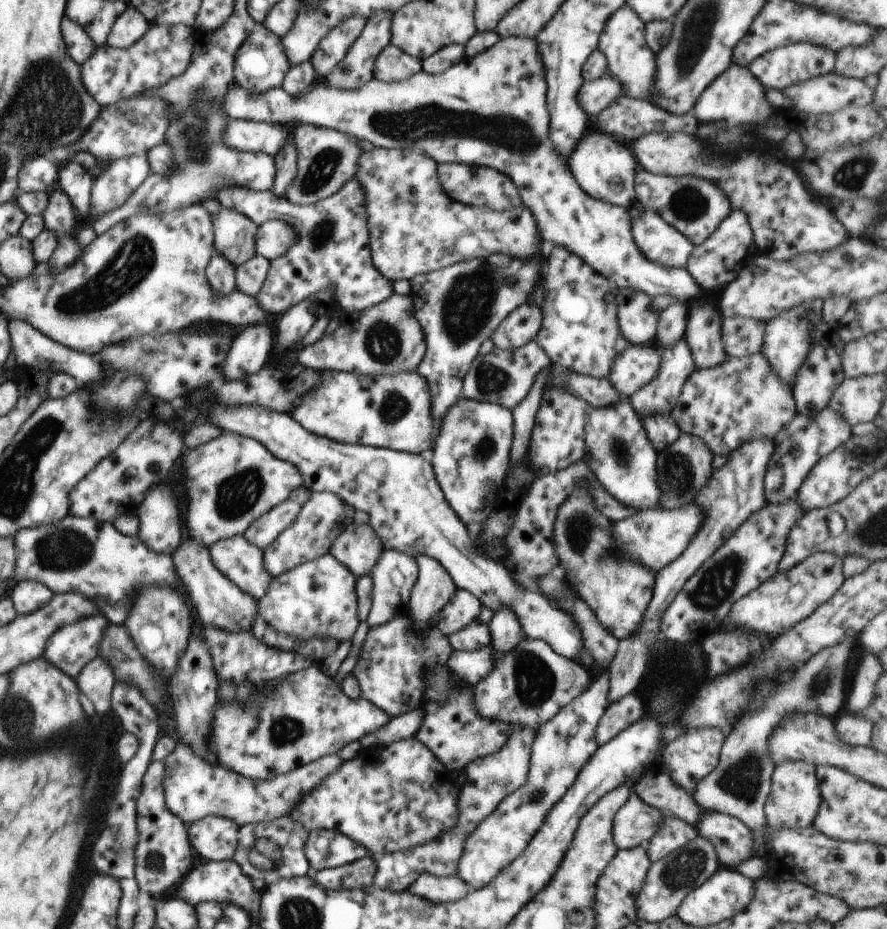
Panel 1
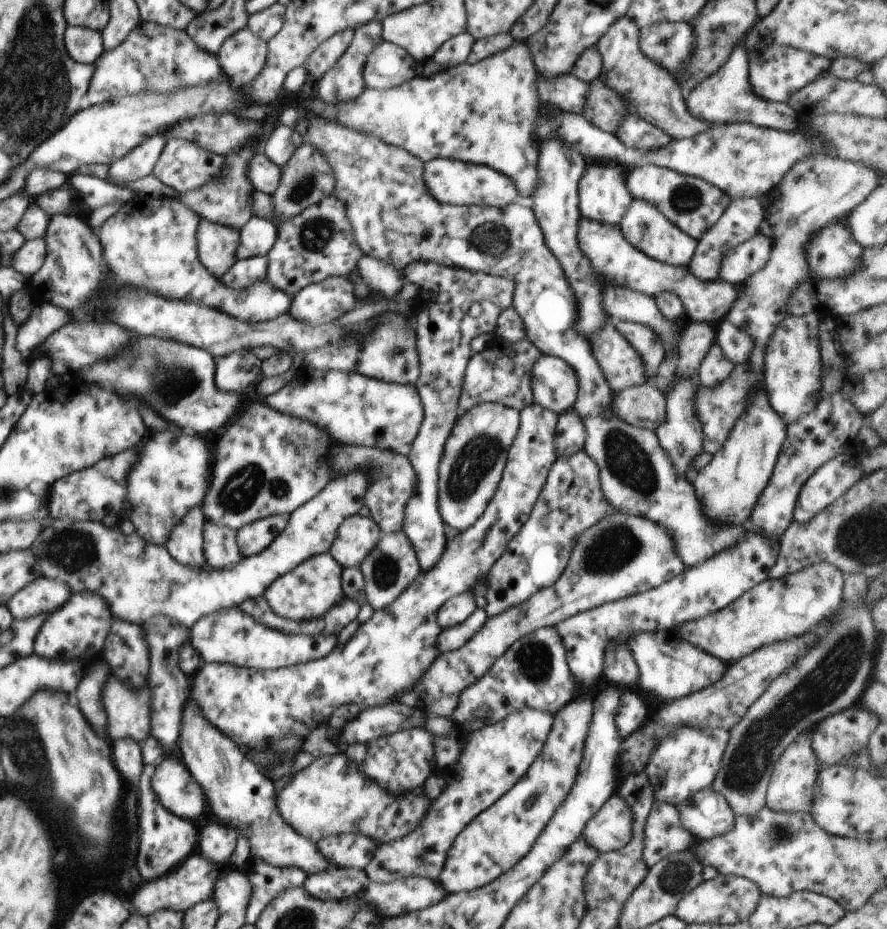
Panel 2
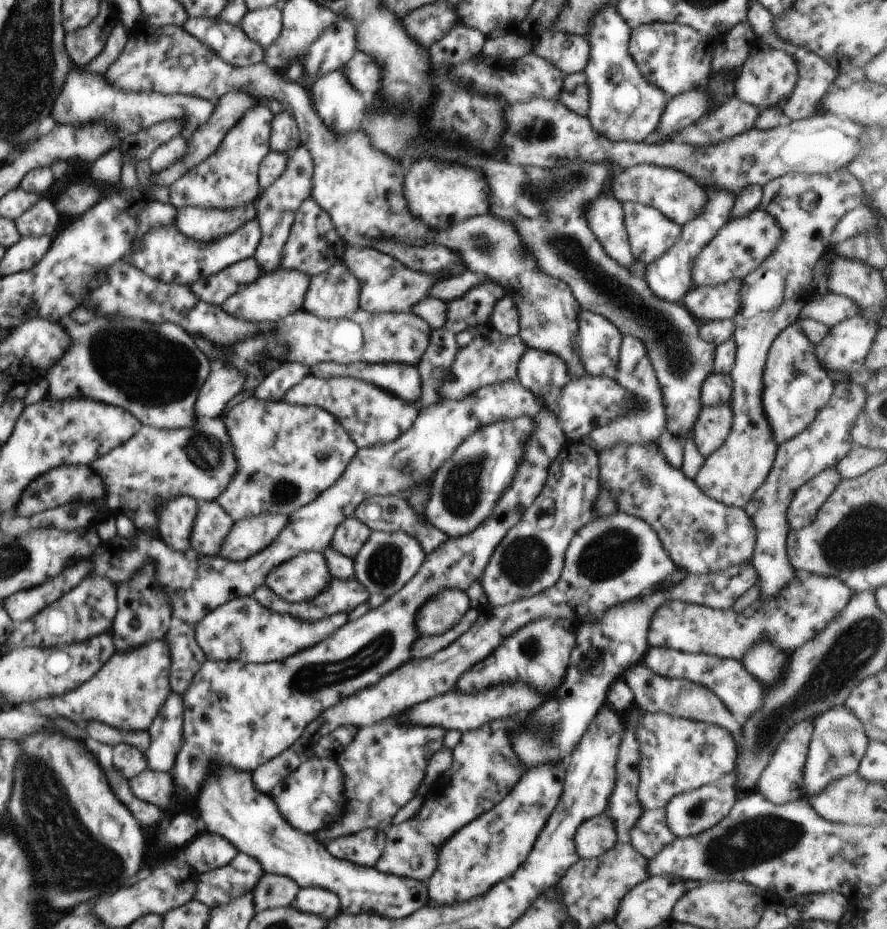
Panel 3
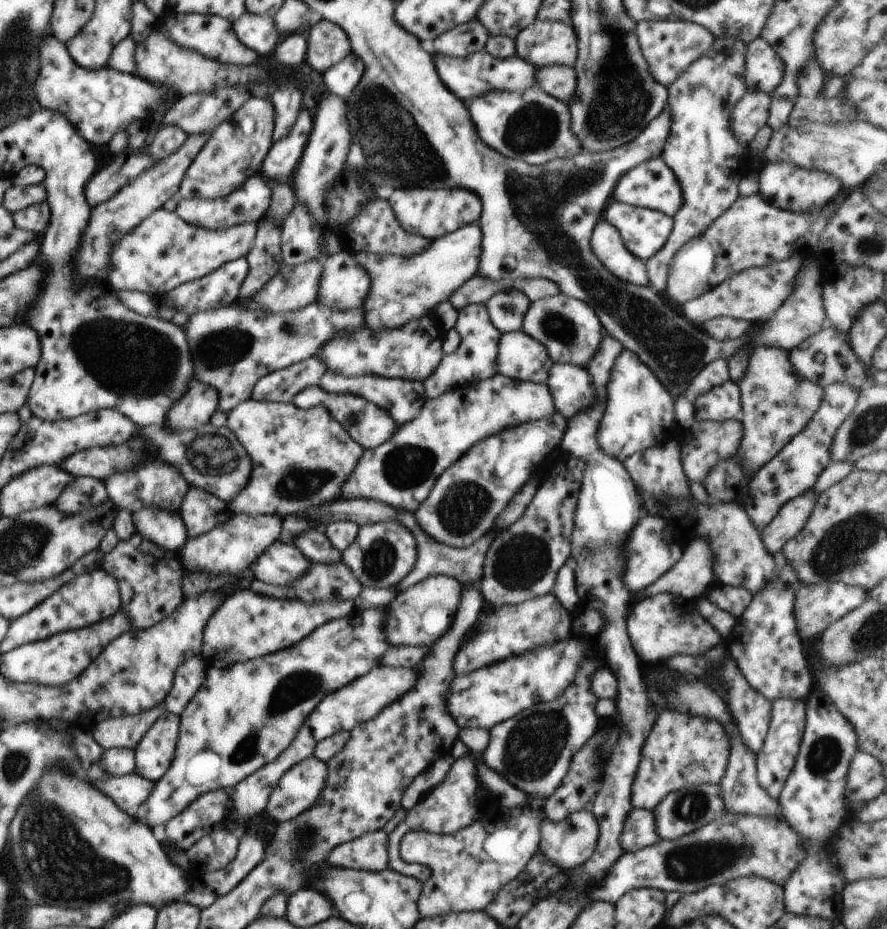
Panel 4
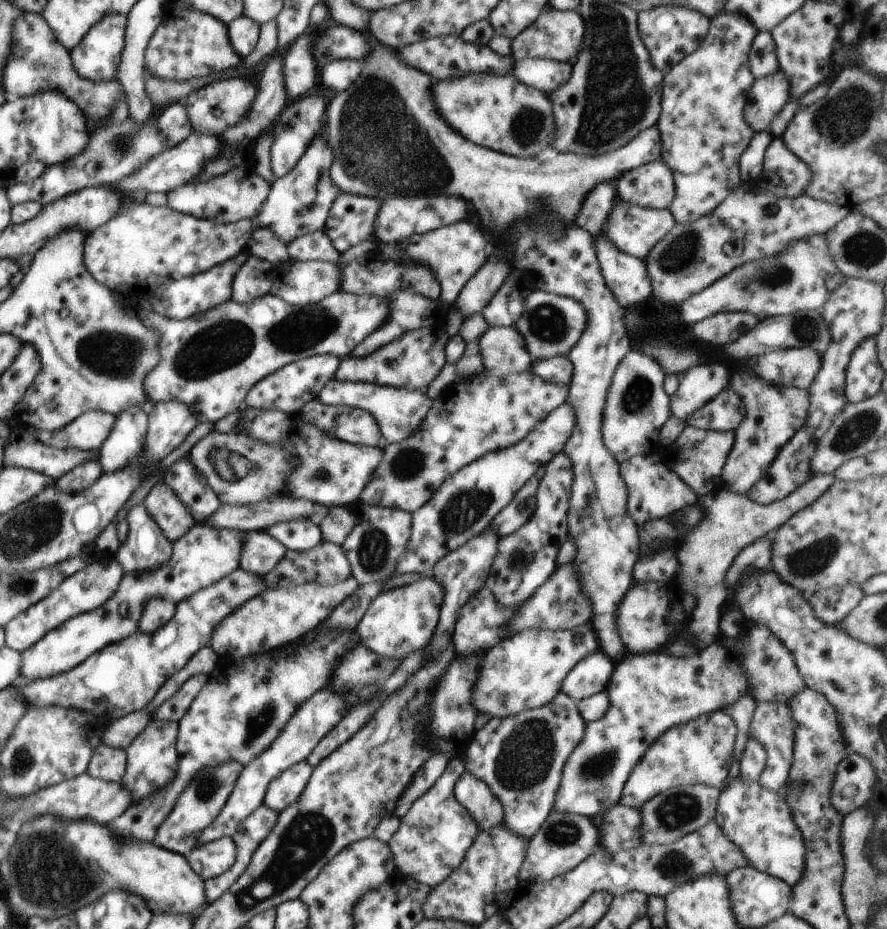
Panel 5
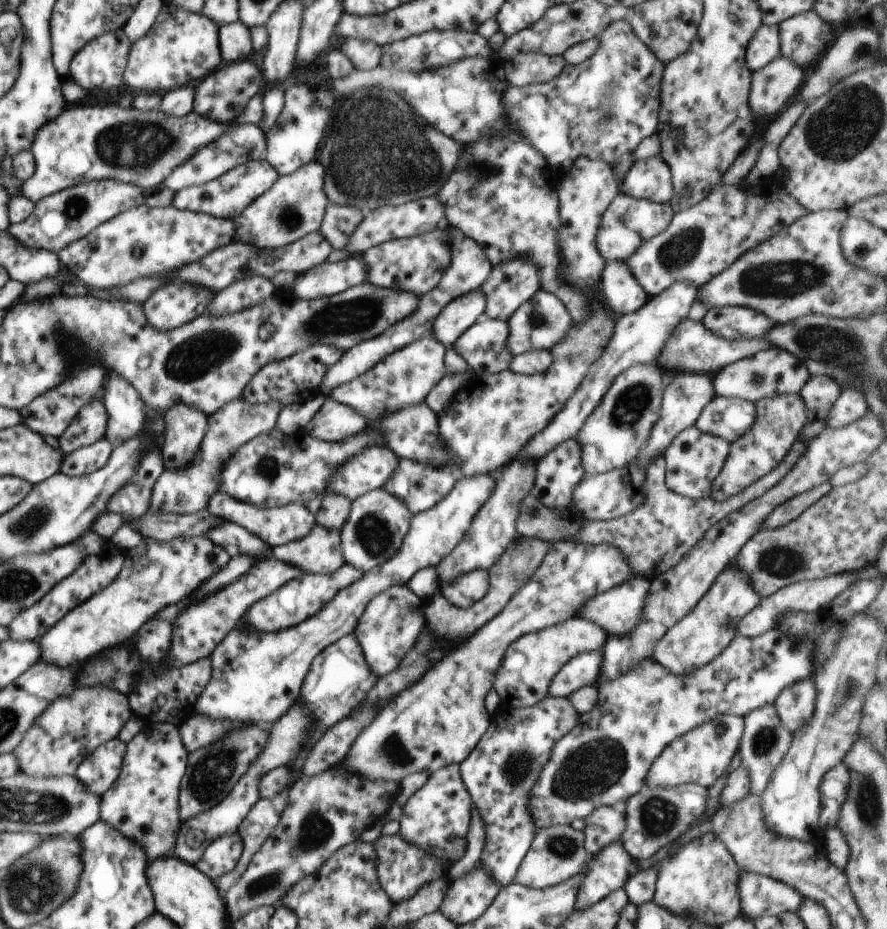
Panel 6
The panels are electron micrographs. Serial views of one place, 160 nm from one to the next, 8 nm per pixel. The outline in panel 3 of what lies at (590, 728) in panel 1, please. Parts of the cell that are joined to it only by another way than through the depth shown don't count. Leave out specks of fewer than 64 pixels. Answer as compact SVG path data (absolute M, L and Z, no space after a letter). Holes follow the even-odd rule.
M566 760L560 763L539 764L524 772L522 778L514 785L514 788L488 812L481 814L476 820L463 826L455 832L439 848L437 854L437 867L427 883L429 904L442 906L446 904L463 904L484 894L492 886L511 877L516 869L526 860L532 850L533 844L539 837L546 821L550 818L556 803L560 800L565 781Z

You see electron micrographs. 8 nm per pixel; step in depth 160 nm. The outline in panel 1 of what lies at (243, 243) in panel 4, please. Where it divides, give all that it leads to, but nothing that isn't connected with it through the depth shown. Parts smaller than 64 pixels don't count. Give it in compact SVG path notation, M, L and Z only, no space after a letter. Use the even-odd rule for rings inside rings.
M274 219L263 222L257 228L256 255L271 261L282 256L296 241L295 230L284 221Z

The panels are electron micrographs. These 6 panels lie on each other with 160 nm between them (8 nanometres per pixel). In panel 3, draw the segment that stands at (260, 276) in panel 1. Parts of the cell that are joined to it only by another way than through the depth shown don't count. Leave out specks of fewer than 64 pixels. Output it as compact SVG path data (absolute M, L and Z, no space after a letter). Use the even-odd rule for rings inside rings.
M250 257L230 265L211 277L199 278L189 285L189 288L201 301L221 306L231 294L236 294L240 289L251 285L260 275L259 262Z

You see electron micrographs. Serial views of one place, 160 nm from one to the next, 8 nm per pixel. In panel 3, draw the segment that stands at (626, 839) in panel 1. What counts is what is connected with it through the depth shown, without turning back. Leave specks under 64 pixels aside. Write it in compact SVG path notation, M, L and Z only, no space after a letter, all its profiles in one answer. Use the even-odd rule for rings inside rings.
M606 812L584 821L573 838L581 862L600 857L617 843L615 822Z

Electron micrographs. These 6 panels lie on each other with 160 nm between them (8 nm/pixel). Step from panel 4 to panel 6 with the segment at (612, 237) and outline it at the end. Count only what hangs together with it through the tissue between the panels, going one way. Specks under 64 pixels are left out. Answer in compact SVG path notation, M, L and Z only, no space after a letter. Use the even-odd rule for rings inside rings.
M626 261L605 262L599 284L603 304L615 318L636 312L650 298Z

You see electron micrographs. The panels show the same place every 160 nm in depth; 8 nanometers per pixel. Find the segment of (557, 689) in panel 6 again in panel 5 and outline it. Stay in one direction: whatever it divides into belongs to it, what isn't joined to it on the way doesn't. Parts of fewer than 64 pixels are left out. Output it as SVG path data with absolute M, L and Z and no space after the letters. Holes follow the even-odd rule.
M596 652L588 658L584 657L574 666L562 681L561 691L580 702L604 690L606 684L610 682L612 670L614 664L610 662L610 658L604 656L602 652Z

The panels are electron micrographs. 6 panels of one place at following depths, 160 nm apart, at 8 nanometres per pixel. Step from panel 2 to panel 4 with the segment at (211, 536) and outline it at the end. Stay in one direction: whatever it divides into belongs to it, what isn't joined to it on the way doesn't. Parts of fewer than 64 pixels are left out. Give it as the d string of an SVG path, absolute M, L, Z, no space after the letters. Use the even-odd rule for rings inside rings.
M189 487L180 515L188 538L193 539L230 520L233 513L226 501L205 490Z

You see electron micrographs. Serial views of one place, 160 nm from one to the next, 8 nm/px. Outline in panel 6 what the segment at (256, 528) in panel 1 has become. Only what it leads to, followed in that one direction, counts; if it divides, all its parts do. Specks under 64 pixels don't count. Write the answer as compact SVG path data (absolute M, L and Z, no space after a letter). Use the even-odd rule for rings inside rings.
M207 536L160 542L143 537L137 546L124 551L122 570L110 586L68 612L38 641L40 661L74 668L108 648L126 643L156 612L192 596L230 559L226 550Z

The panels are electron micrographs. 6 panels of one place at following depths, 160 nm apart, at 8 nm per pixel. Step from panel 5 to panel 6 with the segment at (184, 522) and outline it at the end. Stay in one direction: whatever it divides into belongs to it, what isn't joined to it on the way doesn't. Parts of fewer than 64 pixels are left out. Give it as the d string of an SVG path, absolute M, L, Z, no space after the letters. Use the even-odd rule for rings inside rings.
M243 398L225 404L208 417L208 432L196 456L196 462L186 470L164 470L158 477L151 494L149 512L152 514L187 515L204 510L209 506L210 497L219 490L220 469L236 449L247 444L259 434L268 434L277 426L277 418L282 406L278 401L253 405Z

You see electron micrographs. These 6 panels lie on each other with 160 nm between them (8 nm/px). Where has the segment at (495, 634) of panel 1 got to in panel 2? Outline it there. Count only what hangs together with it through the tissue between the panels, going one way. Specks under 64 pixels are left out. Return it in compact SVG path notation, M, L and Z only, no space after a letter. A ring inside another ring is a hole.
M585 450L568 458L558 456L528 520L487 572L486 614L498 616L506 608L526 602L533 594L556 582L567 567L579 536L601 518L616 512L617 508L604 496L599 466Z

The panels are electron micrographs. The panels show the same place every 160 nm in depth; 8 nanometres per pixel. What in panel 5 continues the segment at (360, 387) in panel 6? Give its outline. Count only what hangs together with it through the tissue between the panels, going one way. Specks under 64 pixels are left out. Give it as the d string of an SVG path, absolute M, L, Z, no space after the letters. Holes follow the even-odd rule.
M432 324L416 329L400 338L392 339L378 350L363 357L350 354L343 357L338 365L335 378L338 381L360 381L410 390L426 390L428 384L438 376L445 365L445 346L450 338L444 328L434 329Z

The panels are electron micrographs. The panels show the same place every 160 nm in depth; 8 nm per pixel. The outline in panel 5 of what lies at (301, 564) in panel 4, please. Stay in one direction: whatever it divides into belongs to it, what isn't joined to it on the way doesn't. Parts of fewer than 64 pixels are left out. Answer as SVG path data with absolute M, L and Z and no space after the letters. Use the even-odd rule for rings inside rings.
M266 531L247 532L239 568L263 578L285 557L287 550Z

